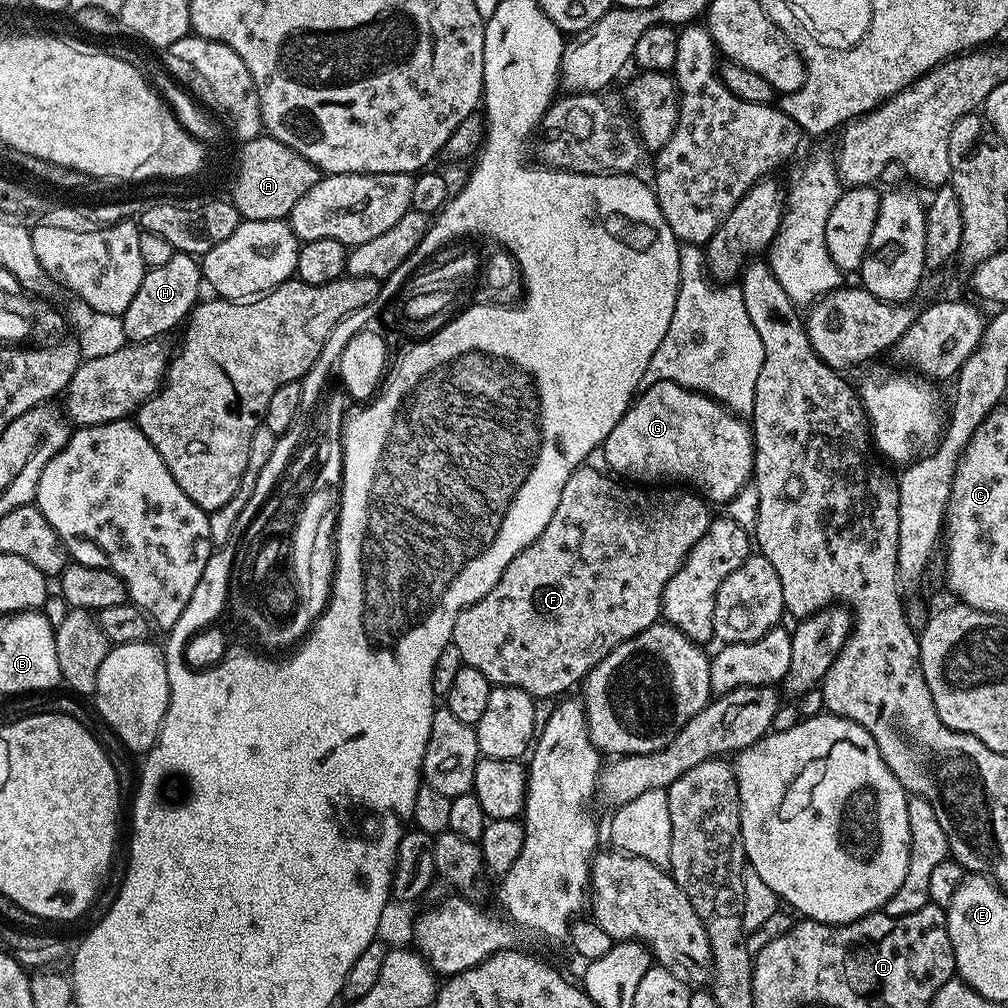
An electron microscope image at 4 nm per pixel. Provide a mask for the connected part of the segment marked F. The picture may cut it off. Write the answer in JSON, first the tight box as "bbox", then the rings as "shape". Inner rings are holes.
{"bbox":[451,466,710,698],"shape":[[[591,466],[576,468],[574,474],[570,474],[570,478],[566,478],[566,486],[562,486],[562,498],[558,498],[558,510],[554,510],[554,518],[550,518],[546,530],[542,530],[542,534],[538,534],[538,538],[533,544],[523,548],[512,559],[510,566],[506,566],[502,578],[481,600],[469,604],[458,614],[458,618],[454,622],[451,644],[458,646],[458,654],[462,654],[464,664],[474,670],[482,670],[482,674],[486,674],[486,678],[492,685],[521,688],[534,698],[541,698],[540,696],[563,697],[567,693],[564,691],[574,687],[575,684],[577,687],[588,675],[589,670],[598,662],[602,662],[602,658],[606,658],[606,654],[610,654],[619,644],[634,638],[639,632],[646,630],[661,619],[664,591],[670,578],[674,578],[676,571],[684,564],[688,551],[698,542],[698,538],[702,538],[702,534],[706,534],[710,523],[709,505],[695,491],[685,490],[680,486],[625,486],[623,483],[620,485],[615,482],[620,483],[613,479],[607,471],[599,468]]]}

